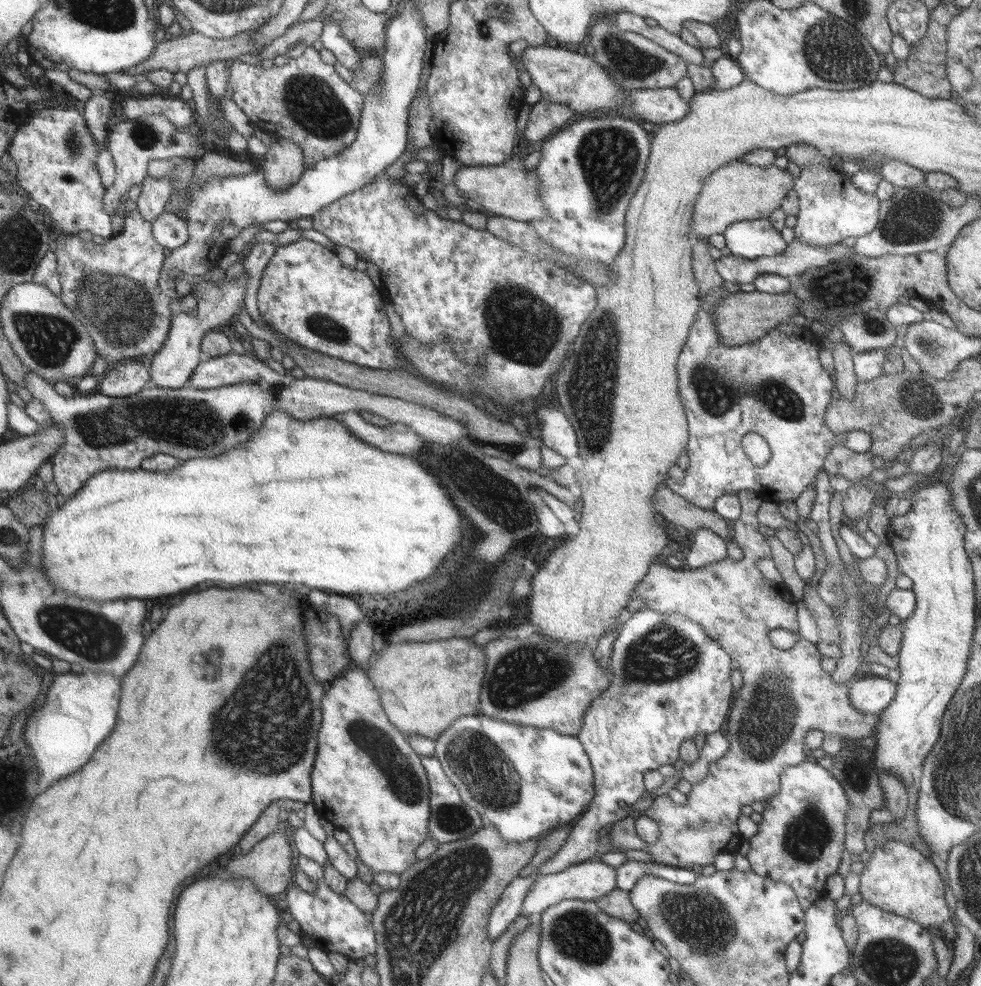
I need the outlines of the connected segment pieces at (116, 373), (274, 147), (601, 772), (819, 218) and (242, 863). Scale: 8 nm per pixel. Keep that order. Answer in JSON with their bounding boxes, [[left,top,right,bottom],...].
[[98,360,151,397],[261,137,306,190],[488,607,734,940],[794,163,881,246],[225,830,294,895]]

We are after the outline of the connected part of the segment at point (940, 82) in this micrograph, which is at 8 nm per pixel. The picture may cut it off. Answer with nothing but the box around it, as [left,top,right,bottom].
[893,1,962,102]

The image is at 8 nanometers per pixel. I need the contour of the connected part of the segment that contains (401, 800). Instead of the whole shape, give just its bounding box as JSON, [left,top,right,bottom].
[311,669,430,874]

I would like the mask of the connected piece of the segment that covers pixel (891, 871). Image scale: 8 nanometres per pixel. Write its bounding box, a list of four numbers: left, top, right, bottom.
[859,838,951,928]

